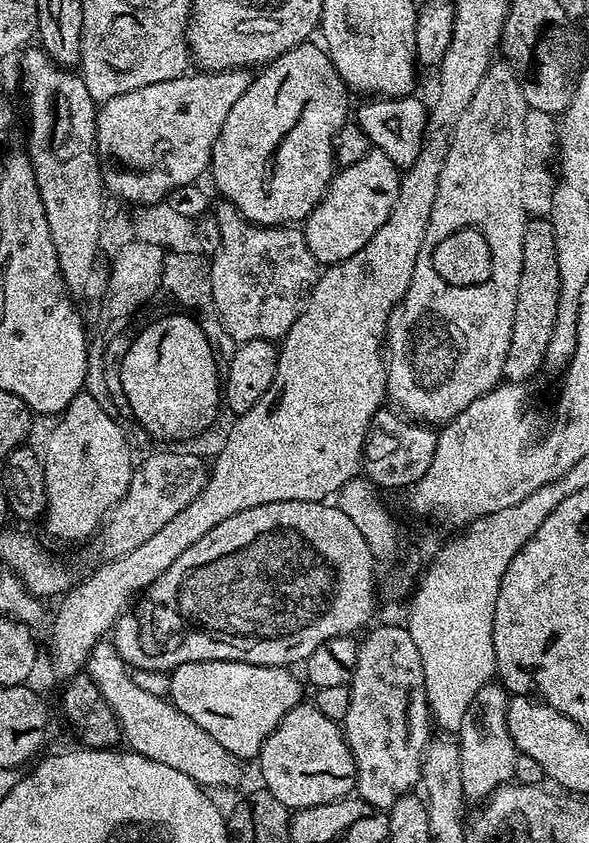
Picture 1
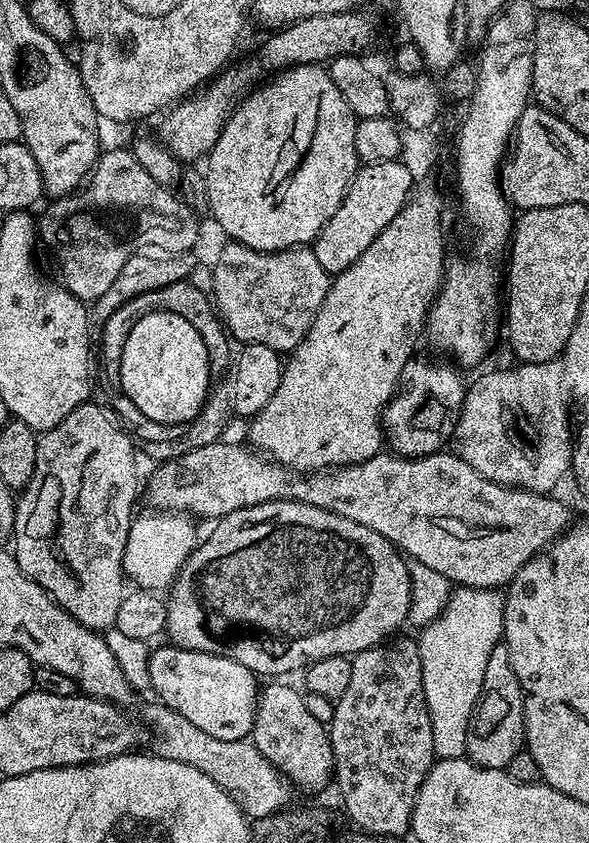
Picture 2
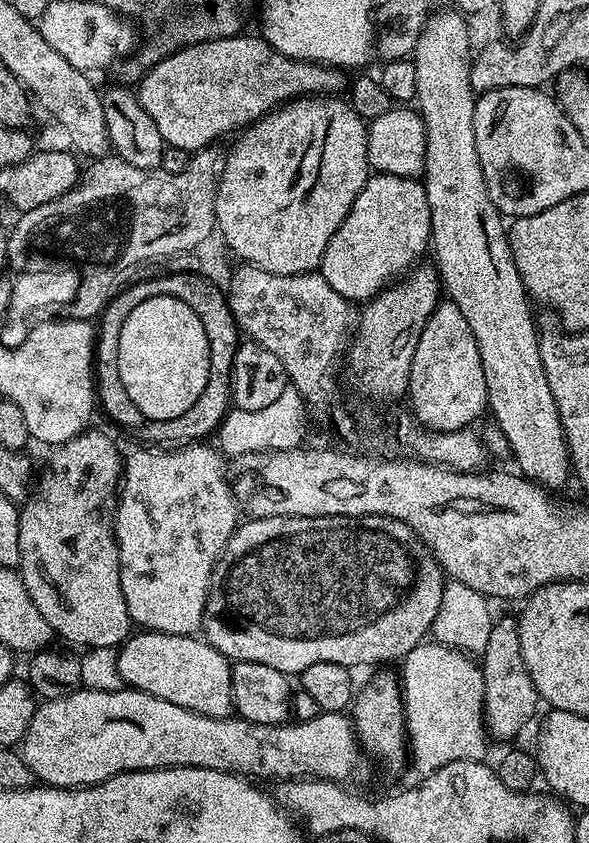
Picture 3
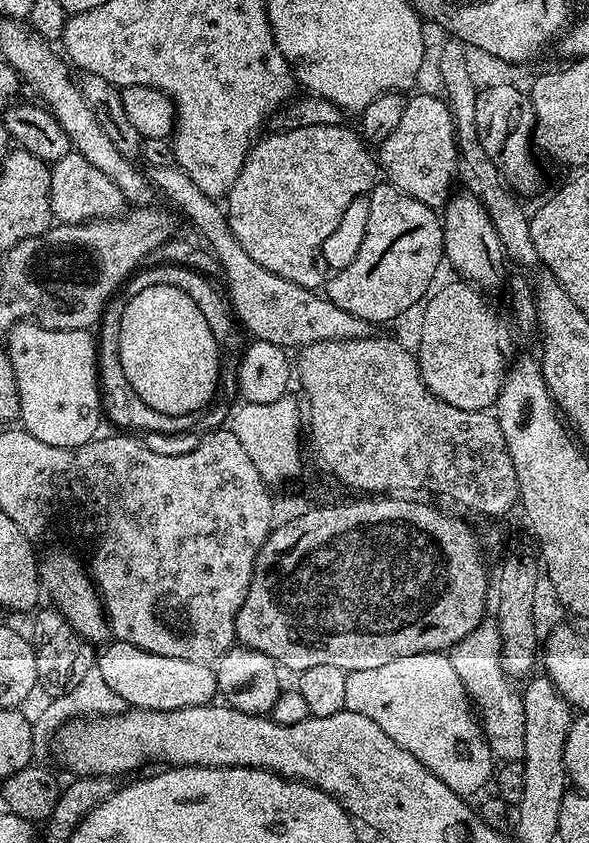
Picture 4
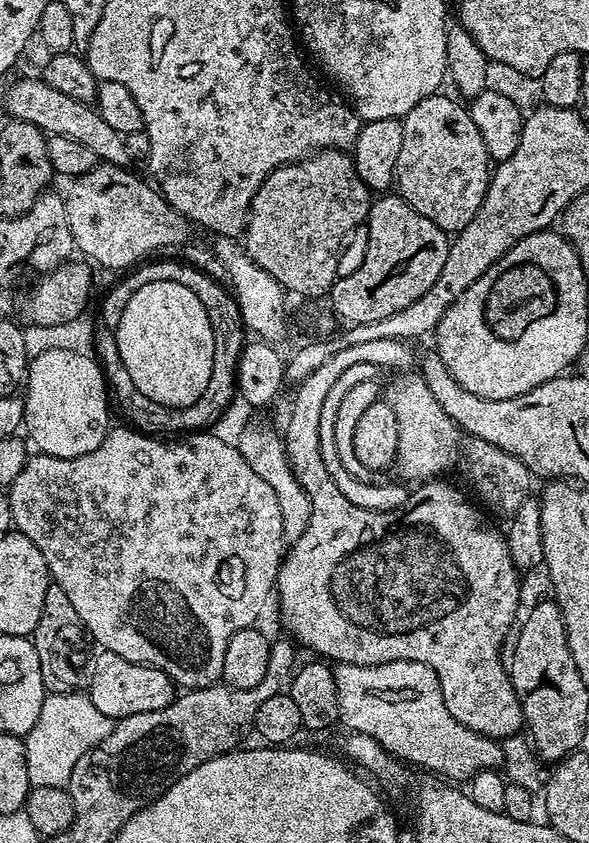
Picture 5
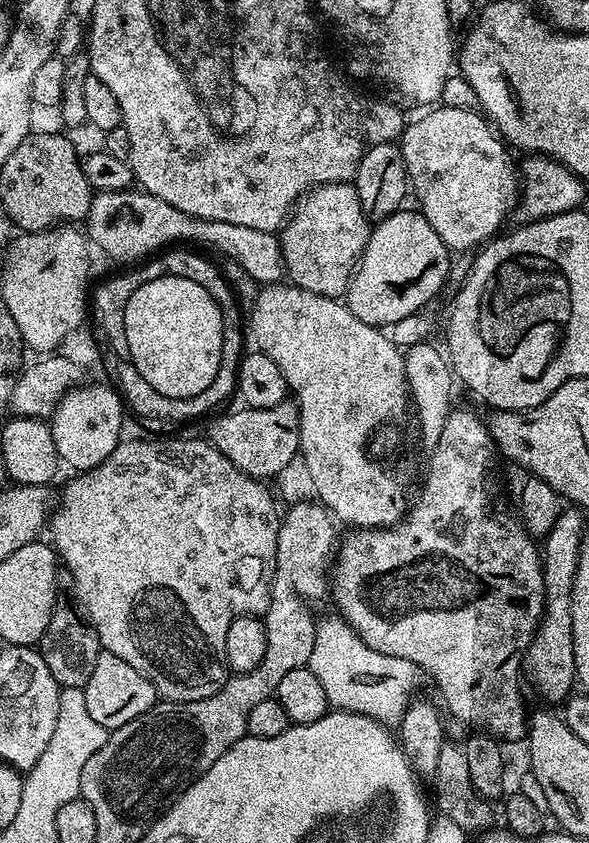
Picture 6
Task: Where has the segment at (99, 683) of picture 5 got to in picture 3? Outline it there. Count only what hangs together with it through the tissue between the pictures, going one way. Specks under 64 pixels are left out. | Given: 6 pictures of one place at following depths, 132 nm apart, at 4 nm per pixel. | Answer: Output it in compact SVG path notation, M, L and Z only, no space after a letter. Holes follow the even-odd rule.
M140 630L119 645L116 657L118 674L127 687L210 718L224 720L233 715L232 664L203 638Z

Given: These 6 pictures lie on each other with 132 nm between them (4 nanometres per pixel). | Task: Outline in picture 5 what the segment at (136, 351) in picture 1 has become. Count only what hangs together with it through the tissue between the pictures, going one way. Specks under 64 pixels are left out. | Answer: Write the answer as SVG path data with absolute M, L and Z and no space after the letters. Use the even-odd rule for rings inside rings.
M151 282L139 287L114 329L130 379L153 405L186 407L206 390L213 369L214 341L209 315L198 295L180 282Z

